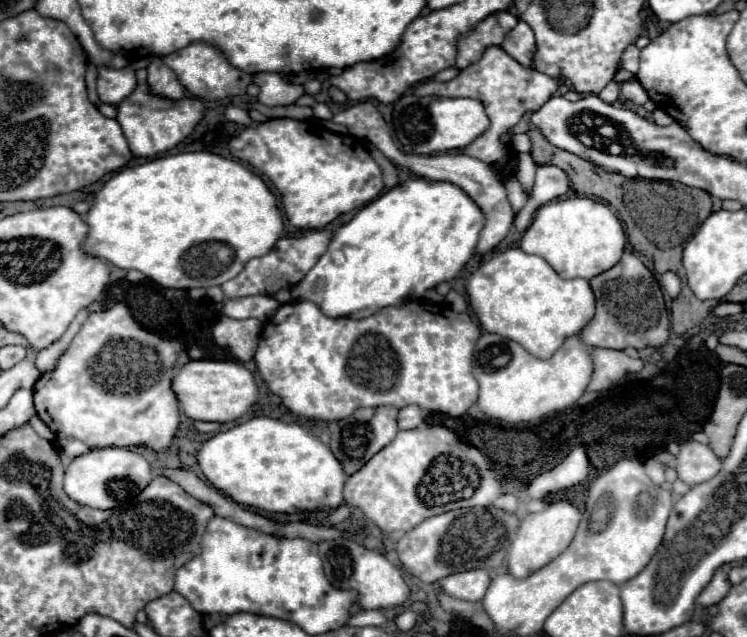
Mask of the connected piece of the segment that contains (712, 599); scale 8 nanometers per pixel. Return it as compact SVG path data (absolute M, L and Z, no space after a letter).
M718 569L712 577L712 581L704 587L704 591L698 595L696 603L702 605L702 607L710 607L710 605L716 605L730 589L730 581L728 581L728 575L724 569Z

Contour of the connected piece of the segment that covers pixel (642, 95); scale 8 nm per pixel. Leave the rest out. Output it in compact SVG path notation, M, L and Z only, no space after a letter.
M628 81L628 83L622 83L622 95L638 105L642 105L644 101L648 101L648 93L642 89L642 85L638 81Z

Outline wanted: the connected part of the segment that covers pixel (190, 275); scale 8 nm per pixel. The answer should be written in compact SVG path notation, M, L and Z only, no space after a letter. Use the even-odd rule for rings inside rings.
M208 151L178 153L178 155L158 157L158 159L152 159L152 161L144 163L144 165L126 167L126 169L118 171L96 193L94 203L92 203L90 211L86 213L86 225L88 225L88 235L86 235L84 243L82 243L82 251L86 251L88 255L104 259L104 261L112 263L118 269L124 269L124 271L136 269L136 271L144 273L148 279L152 279L156 285L168 287L168 289L194 289L194 287L208 289L208 287L214 287L214 285L222 285L222 283L230 281L232 277L236 277L242 271L242 267L246 265L246 261L266 255L282 235L282 219L280 219L280 211L276 209L276 197L270 193L266 183L256 173L246 169L242 163L238 163L234 159L214 155L214 153L208 153Z

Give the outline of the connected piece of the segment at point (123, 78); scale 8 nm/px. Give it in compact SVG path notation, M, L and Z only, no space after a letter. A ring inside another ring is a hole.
M156 55L142 58L135 63L130 63L122 69L114 69L114 67L98 67L98 97L102 103L110 103L110 105L118 105L122 99L126 99L126 95L130 95L134 91L134 87L138 85L136 81L136 70L147 68L150 61Z

